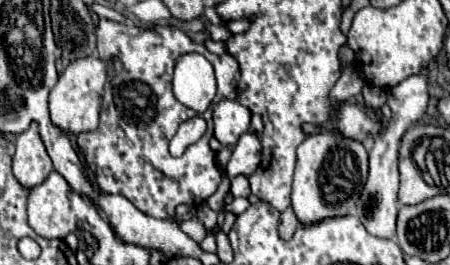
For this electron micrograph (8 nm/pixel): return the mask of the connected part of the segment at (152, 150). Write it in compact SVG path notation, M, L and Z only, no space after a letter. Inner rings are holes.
M101 18L99 24L97 24L97 52L99 52L101 60L109 62L109 68L111 68L111 70L107 70L109 78L105 82L105 92L103 92L103 98L101 98L103 112L101 112L99 128L93 130L93 132L79 134L77 144L79 144L79 150L81 150L89 170L93 172L95 182L99 184L101 192L103 194L123 194L127 200L133 200L133 204L143 214L159 218L159 220L171 218L179 204L203 206L207 202L207 198L217 190L217 186L221 182L221 172L219 172L217 162L215 162L215 152L209 148L209 140L213 138L213 120L211 120L213 110L209 108L207 112L199 114L199 112L195 112L191 108L185 108L173 96L173 90L171 90L173 68L175 68L175 62L177 62L177 58L181 54L187 54L187 52L205 54L205 58L211 64L215 64L215 76L217 76L217 98L215 100L221 100L221 98L225 100L225 98L231 98L235 94L235 88L237 88L237 80L235 80L235 76L239 74L237 60L231 54L223 54L223 56L211 54L205 46L195 44L185 32L181 32L175 26L137 28L137 26L129 26L129 24L123 24L123 22L111 22L111 20L105 20L105 18ZM193 116L201 116L201 118L205 118L205 122L209 122L207 132L201 136L199 142L189 146L183 152L183 156L173 158L169 154L169 142L175 136L179 124L183 124L185 120L189 120ZM125 136L127 136L127 140L131 140L131 144L135 144L135 148L141 148L145 160L135 152L135 148L125 140Z

